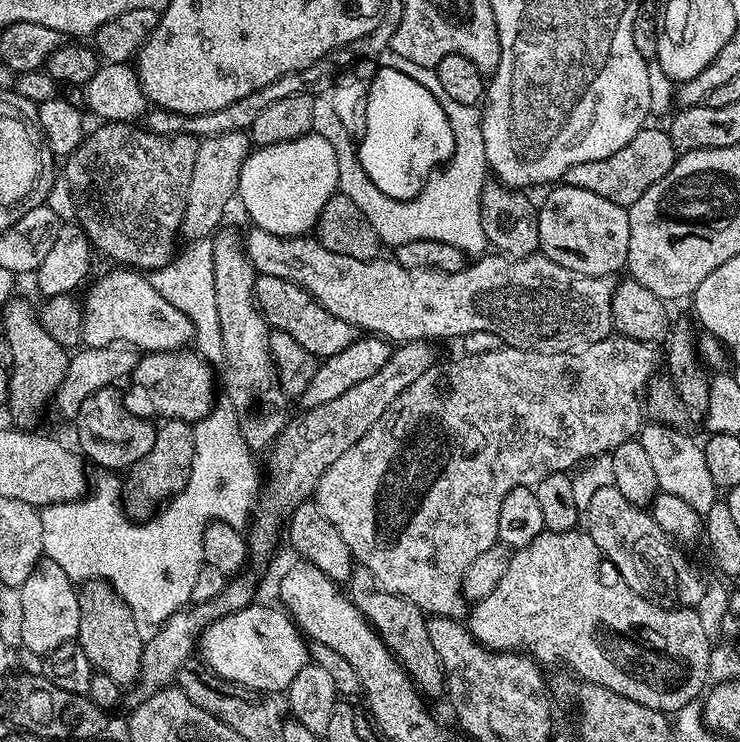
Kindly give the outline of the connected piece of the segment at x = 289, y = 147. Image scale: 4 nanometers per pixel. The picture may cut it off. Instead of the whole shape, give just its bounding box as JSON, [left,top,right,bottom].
[238,136,340,238]

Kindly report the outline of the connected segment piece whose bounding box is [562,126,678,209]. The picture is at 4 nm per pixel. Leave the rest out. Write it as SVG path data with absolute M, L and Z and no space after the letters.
M645 126L641 128L622 150L614 150L606 158L598 158L590 162L578 162L566 170L562 178L564 184L574 186L578 190L590 190L590 194L598 194L598 198L606 198L606 202L614 202L618 206L629 209L654 182L662 182L666 174L676 164L678 153L674 142L670 142L667 131L663 127L651 128Z

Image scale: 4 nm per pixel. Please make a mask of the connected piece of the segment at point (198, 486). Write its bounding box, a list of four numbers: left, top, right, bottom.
[39,398,262,626]

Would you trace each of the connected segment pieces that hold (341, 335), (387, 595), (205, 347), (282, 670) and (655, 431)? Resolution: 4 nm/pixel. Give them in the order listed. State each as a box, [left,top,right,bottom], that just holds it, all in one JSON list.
[[256,276,358,358],[346,566,446,697],[150,239,224,366],[198,602,310,694],[638,422,718,514]]

